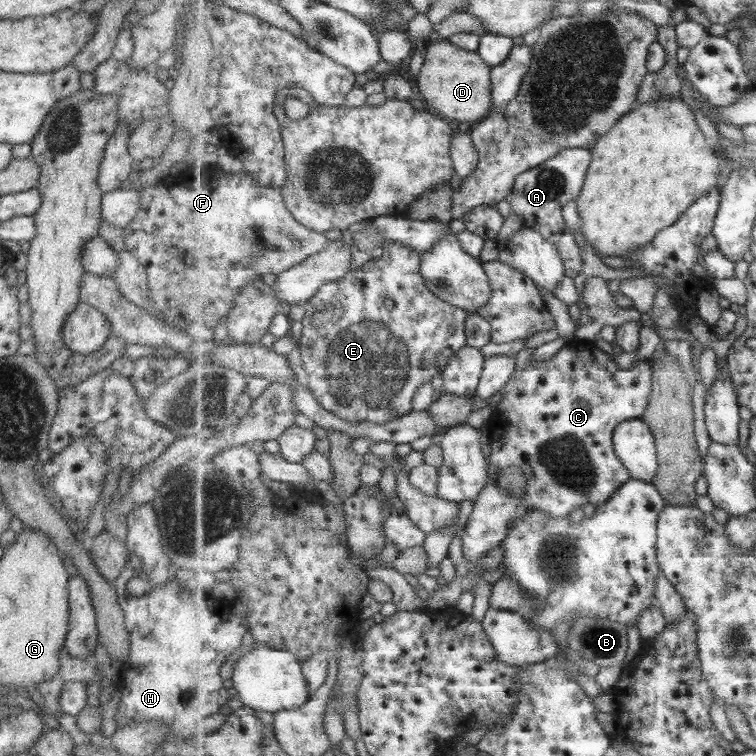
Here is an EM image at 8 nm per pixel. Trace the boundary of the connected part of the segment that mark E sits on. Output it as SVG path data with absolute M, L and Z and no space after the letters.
M386 242L384 244L384 254L379 259L371 258L360 269L349 272L349 274L335 282L325 283L313 298L305 302L305 315L301 321L303 329L299 339L299 349L304 362L304 370L308 375L308 388L323 408L335 414L335 416L338 415L339 418L347 420L347 422L385 424L410 414L414 411L414 397L419 388L423 384L431 383L435 374L442 374L447 369L451 358L468 344L465 325L469 313L462 308L449 304L446 300L440 299L434 292L431 292L422 275L423 253L416 251L414 248L409 248L406 244Z

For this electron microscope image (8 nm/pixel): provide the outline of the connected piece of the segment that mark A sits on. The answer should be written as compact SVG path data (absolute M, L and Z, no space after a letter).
M566 148L551 159L519 175L509 197L511 211L522 218L523 226L542 233L559 249L564 260L566 276L575 278L583 270L581 250L563 216L564 206L576 200L586 184L592 154L586 148Z

